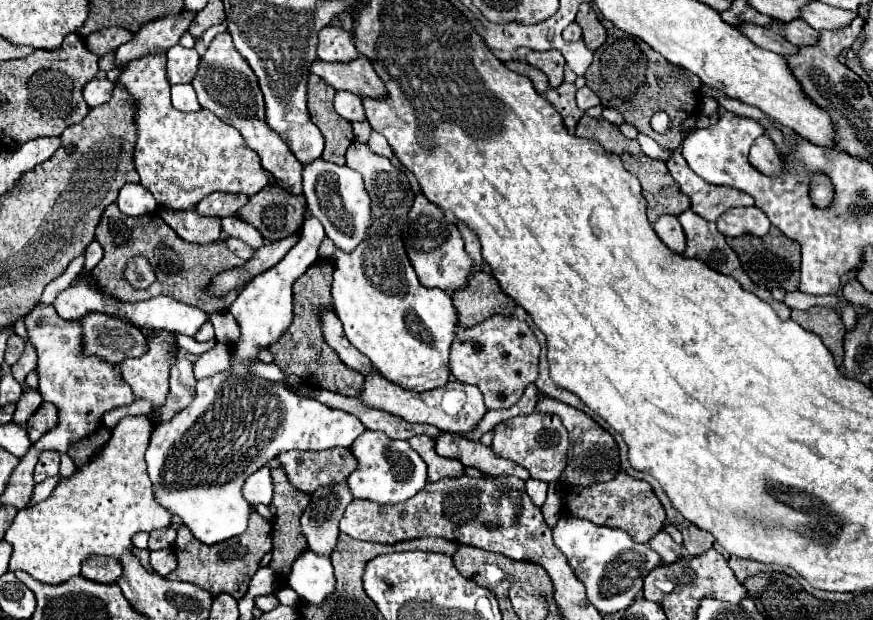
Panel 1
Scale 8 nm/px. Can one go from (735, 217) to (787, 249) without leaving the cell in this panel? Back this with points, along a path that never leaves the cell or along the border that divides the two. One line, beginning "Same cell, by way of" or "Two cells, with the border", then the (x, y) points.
Two cells, with the border (727, 237), (740, 237), (745, 235), (759, 237), (765, 236), (769, 232), (771, 225)

